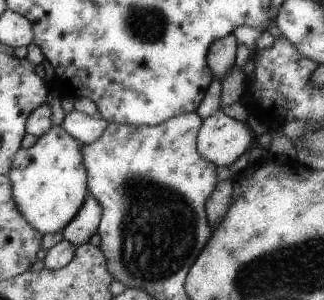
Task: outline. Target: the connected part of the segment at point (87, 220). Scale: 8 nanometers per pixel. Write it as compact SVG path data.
M87 195L74 217L62 229L63 239L69 241L75 248L81 243L88 242L89 237L97 233L100 216L101 207Z

